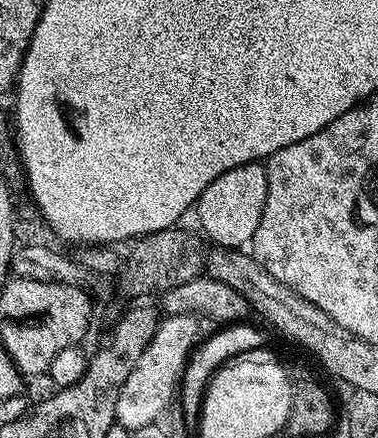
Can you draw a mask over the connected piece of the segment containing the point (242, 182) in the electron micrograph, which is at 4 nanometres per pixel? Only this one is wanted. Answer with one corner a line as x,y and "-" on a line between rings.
253,161
240,167
232,167
232,171
224,171
220,179
212,179
208,187
200,195
196,206
198,221
202,224
201,232
207,238
211,237
214,245
223,245
226,248
239,249
249,246
256,235
256,227
260,227
260,215
264,215
264,199
268,199
268,175
265,164

